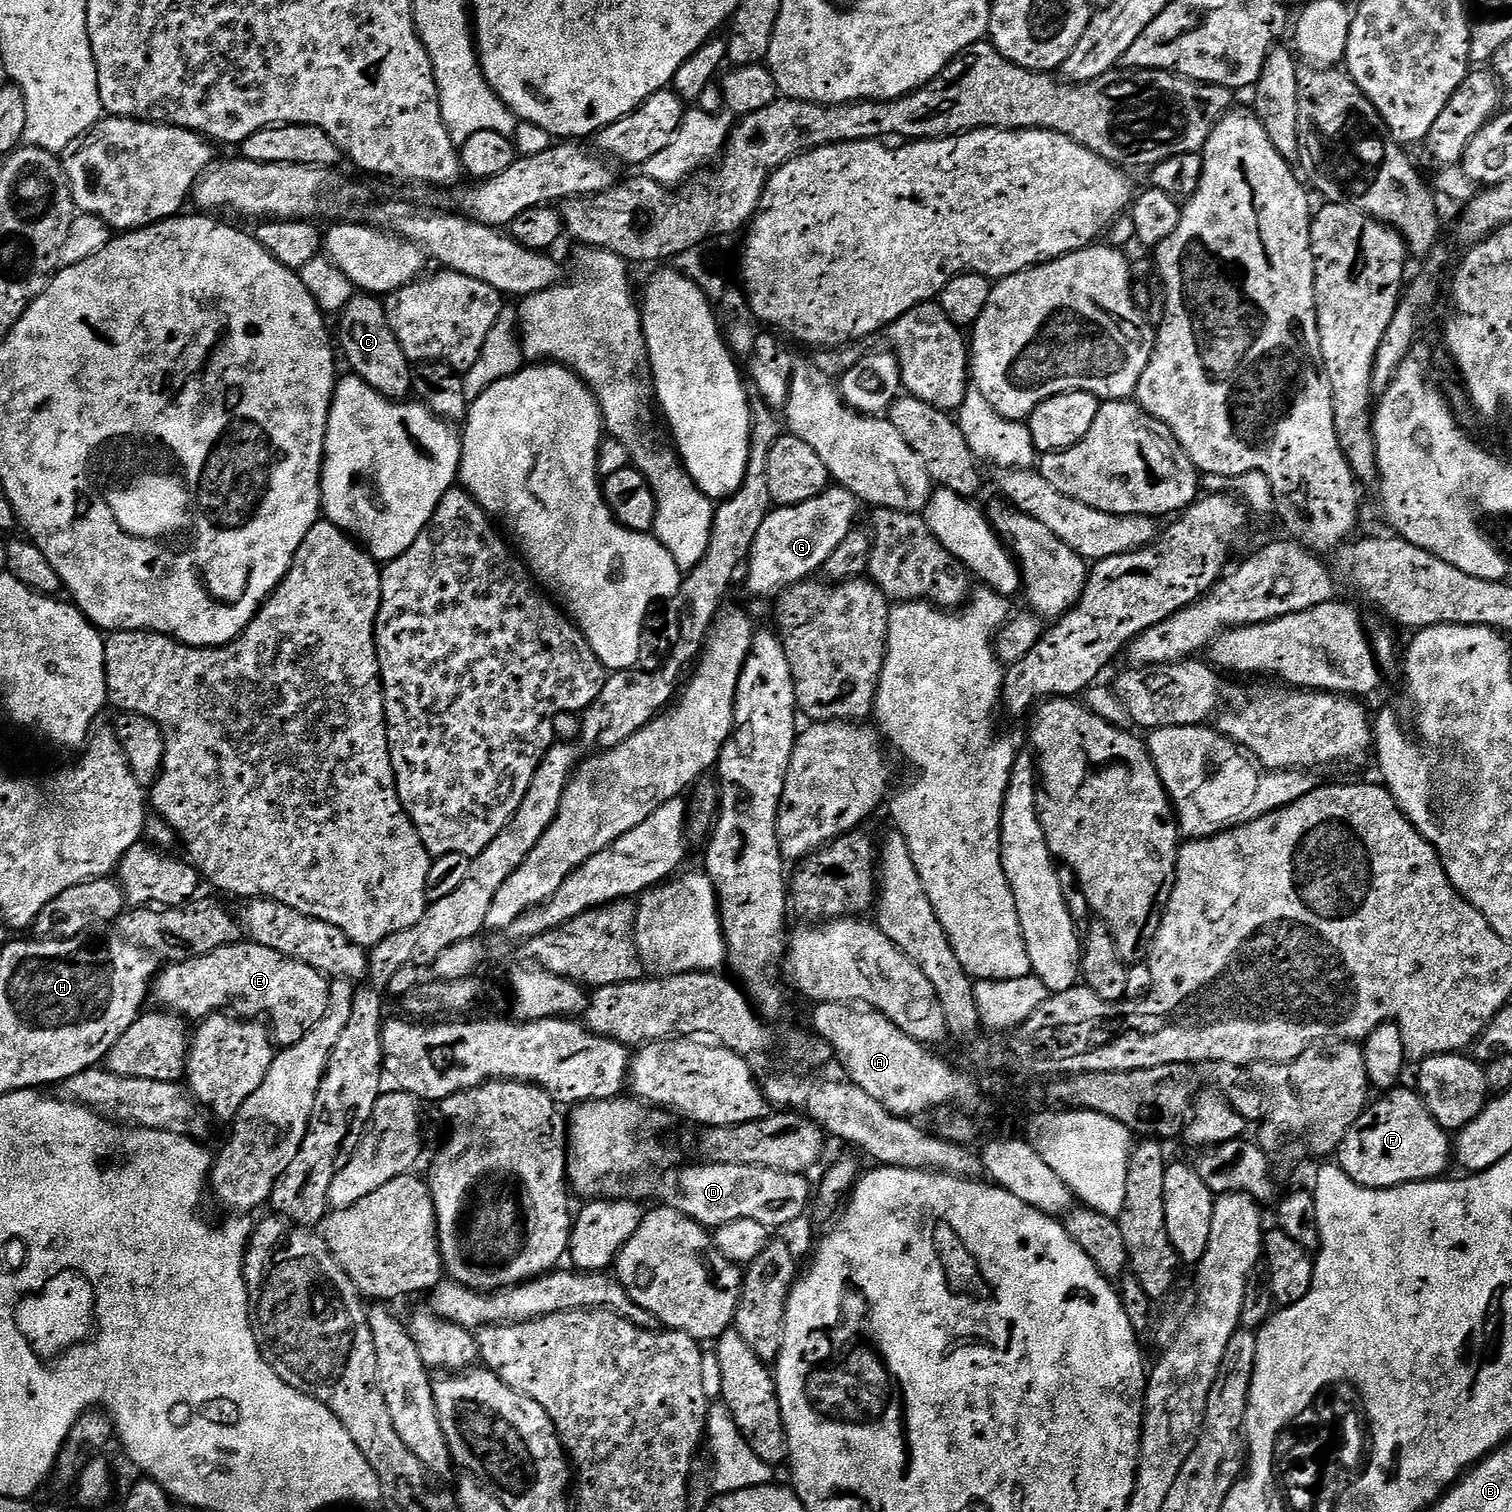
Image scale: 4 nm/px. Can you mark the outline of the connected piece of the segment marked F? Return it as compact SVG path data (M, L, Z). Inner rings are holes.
M1405 1086L1389 1091L1380 1101L1365 1108L1346 1134L1338 1149L1338 1163L1351 1180L1367 1188L1399 1188L1402 1184L1418 1184L1421 1180L1443 1177L1448 1163L1454 1160L1454 1144L1449 1133L1432 1117L1419 1091Z

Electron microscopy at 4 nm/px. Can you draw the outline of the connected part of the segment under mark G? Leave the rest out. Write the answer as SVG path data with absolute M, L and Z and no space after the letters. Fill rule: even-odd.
M829 486L822 494L810 498L810 502L798 502L785 508L773 507L766 522L762 522L762 530L758 530L758 538L754 538L752 554L746 564L749 594L776 598L793 584L800 584L806 579L815 577L823 569L830 554L838 550L842 538L846 538L846 534L852 532L857 523L856 506L858 507L858 499L850 490L841 486Z

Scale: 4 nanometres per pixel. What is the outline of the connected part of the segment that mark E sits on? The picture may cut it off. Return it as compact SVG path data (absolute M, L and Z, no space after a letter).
M237 942L222 946L210 954L202 954L185 959L183 962L169 964L172 965L165 972L163 969L155 977L150 988L151 995L154 1000L156 996L157 1002L160 1003L157 1005L161 1009L179 1014L189 1021L200 1022L206 1016L220 1014L225 1010L231 1010L240 1018L267 1018L270 1021L271 1031L274 1033L275 1043L287 1046L298 1043L324 1017L328 1009L329 981L326 977L302 962L278 954L278 950L270 950L270 946Z

